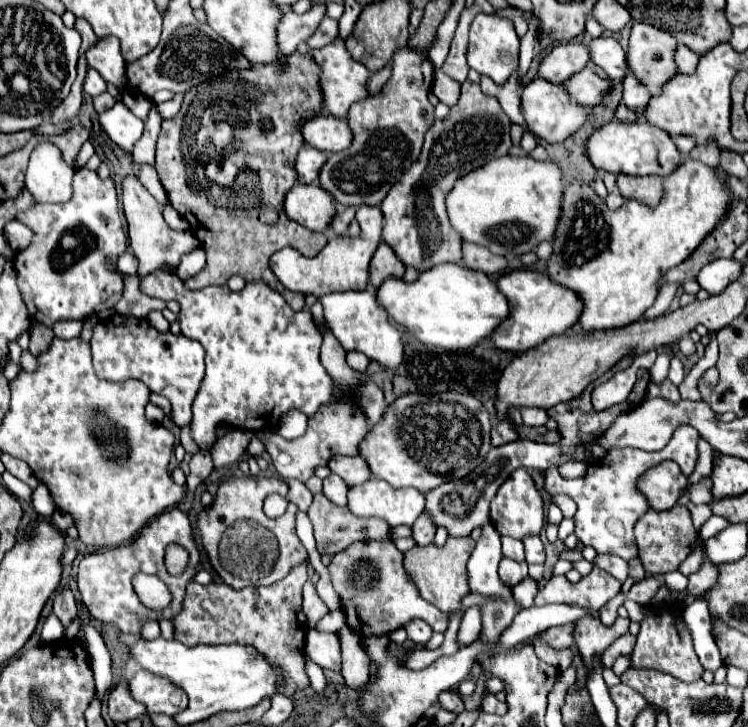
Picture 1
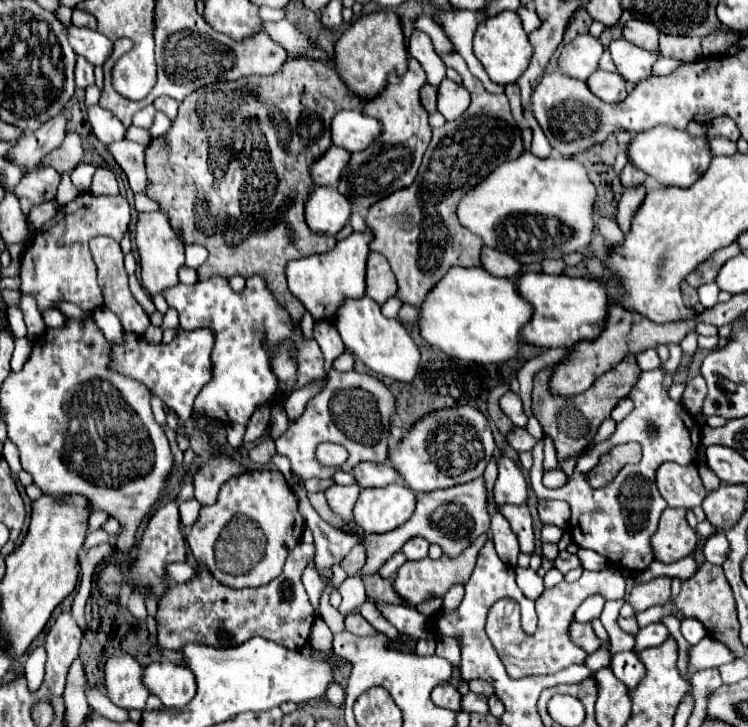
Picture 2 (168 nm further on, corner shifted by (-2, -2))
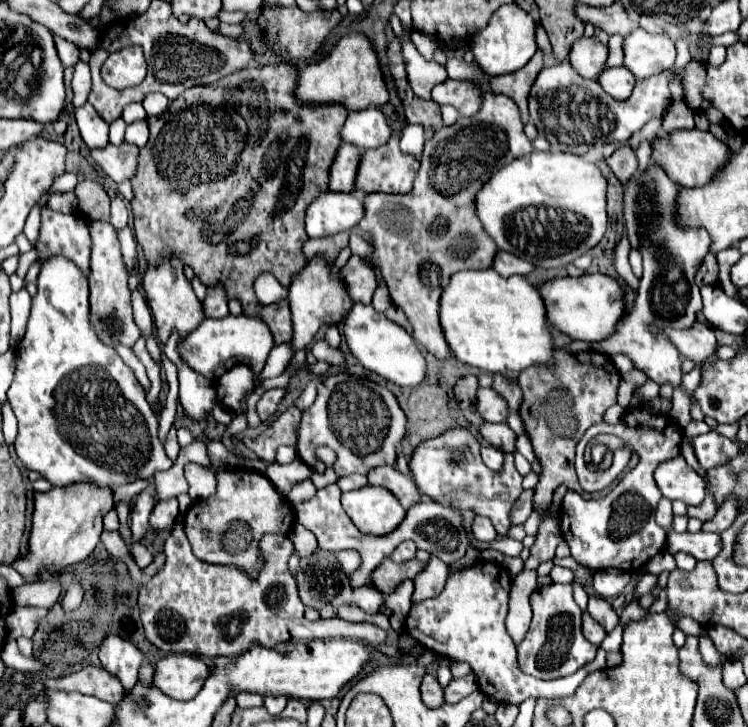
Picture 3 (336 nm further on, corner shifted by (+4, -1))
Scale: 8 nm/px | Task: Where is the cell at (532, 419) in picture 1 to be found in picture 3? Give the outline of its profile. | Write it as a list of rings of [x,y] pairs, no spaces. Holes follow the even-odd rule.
[[[479,388],[477,410],[487,422],[507,422],[509,406],[503,396],[499,396],[493,388]]]

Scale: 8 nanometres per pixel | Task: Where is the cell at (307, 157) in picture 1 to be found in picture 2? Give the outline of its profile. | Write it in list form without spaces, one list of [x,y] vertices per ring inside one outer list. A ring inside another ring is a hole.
[[[331,147],[319,161],[315,161],[315,165],[311,167],[311,175],[315,185],[327,185],[327,187],[335,187],[337,181],[341,179],[341,173],[345,169],[345,165],[349,163],[351,153],[345,149],[337,149]]]

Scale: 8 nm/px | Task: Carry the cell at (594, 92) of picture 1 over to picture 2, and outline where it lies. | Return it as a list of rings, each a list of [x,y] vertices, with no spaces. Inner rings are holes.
[[[599,69],[587,79],[587,85],[599,99],[607,103],[619,103],[627,97],[627,83],[619,73],[607,73]]]

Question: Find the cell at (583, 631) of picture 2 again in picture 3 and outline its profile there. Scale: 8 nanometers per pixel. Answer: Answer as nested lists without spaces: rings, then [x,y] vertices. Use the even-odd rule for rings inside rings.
[[[587,612],[583,614],[583,636],[595,646],[599,646],[603,642],[603,638],[607,636],[605,630],[599,626],[599,622],[595,622]]]

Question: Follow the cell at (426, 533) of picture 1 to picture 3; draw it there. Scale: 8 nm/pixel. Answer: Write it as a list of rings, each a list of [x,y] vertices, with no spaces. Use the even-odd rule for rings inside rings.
[[[407,540],[407,542],[401,542],[401,544],[395,548],[395,552],[391,554],[391,560],[393,560],[393,562],[405,562],[405,560],[415,558],[415,554],[417,554],[415,542]]]

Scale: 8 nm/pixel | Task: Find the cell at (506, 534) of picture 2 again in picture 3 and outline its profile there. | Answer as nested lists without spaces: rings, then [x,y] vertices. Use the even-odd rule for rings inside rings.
[[[477,516],[477,518],[475,518],[475,522],[473,522],[473,534],[475,534],[475,538],[481,540],[481,542],[491,542],[491,540],[495,540],[495,536],[497,536],[491,520],[487,520],[485,516]]]

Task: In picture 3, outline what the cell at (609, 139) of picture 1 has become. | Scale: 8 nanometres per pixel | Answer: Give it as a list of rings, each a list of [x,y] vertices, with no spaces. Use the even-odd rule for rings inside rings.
[[[697,128],[673,130],[663,138],[657,136],[655,142],[651,142],[651,164],[657,164],[659,168],[663,168],[663,172],[671,176],[675,184],[685,188],[697,188],[707,184],[715,174],[715,170],[727,162],[729,154],[731,150],[721,140],[717,140],[711,132],[701,132]]]

